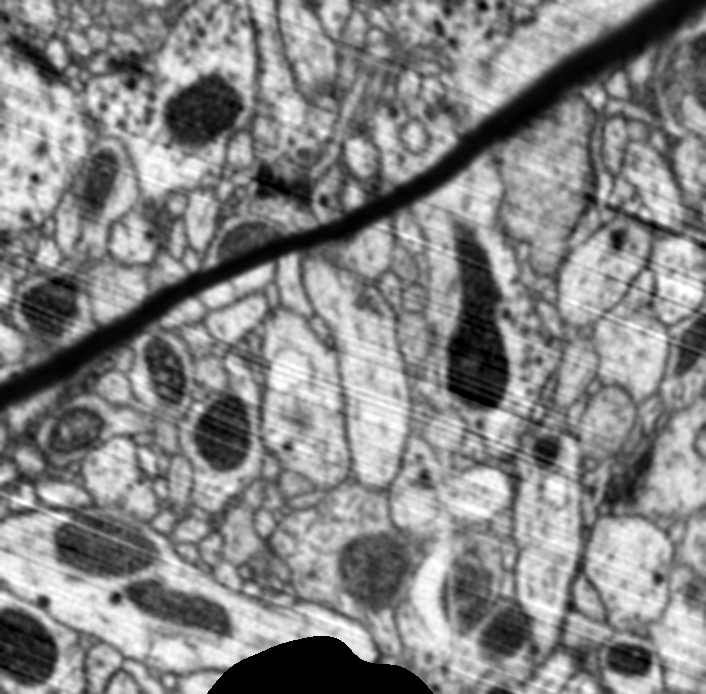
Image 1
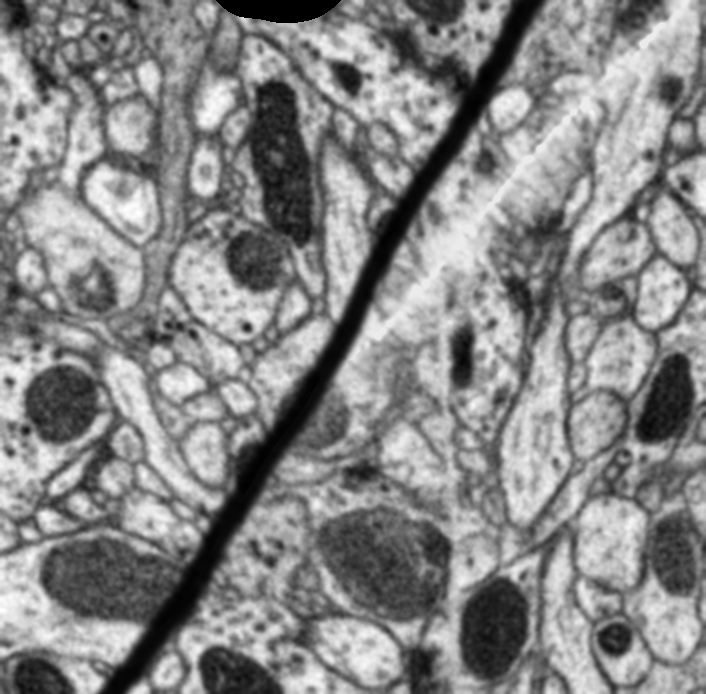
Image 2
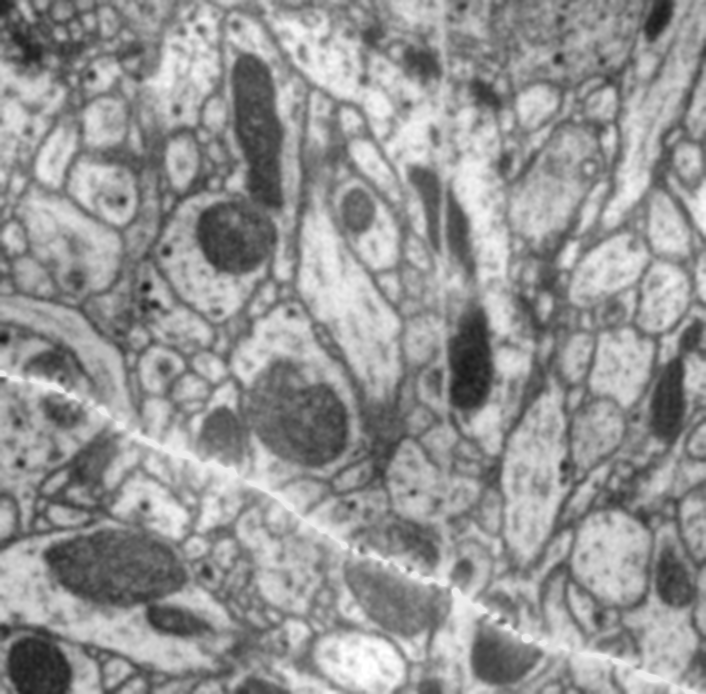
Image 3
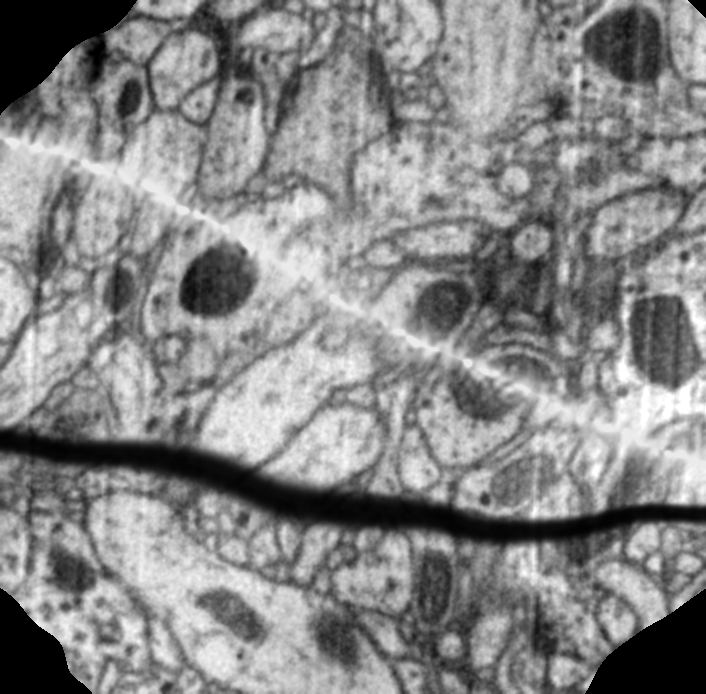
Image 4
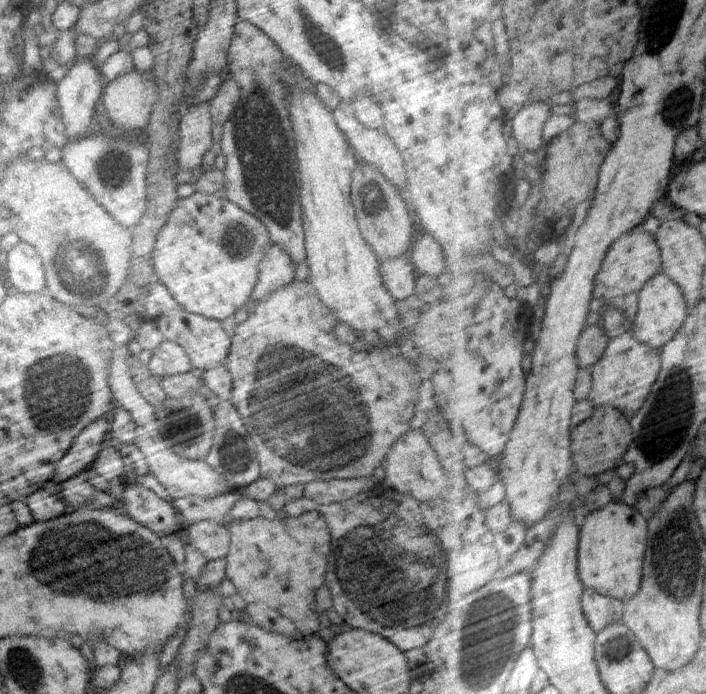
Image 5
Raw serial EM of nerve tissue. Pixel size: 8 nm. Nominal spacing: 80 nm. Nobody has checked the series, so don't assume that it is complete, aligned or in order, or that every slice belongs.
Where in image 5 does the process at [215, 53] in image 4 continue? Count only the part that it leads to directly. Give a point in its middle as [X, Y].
[664, 309]

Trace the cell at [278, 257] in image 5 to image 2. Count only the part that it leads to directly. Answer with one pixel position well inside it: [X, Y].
[296, 305]

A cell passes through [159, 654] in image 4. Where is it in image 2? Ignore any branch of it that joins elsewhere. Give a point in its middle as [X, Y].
[167, 675]

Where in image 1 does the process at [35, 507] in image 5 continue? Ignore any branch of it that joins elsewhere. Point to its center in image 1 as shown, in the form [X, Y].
[60, 496]

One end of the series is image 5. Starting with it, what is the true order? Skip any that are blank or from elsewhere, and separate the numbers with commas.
5, 2, 3, 1, 4

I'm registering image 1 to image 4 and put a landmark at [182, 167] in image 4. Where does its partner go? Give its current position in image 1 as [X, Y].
[614, 340]

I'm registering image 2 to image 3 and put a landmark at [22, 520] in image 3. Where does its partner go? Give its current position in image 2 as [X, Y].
[17, 529]

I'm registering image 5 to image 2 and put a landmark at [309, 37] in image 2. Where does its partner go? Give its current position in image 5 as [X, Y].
[296, 19]

